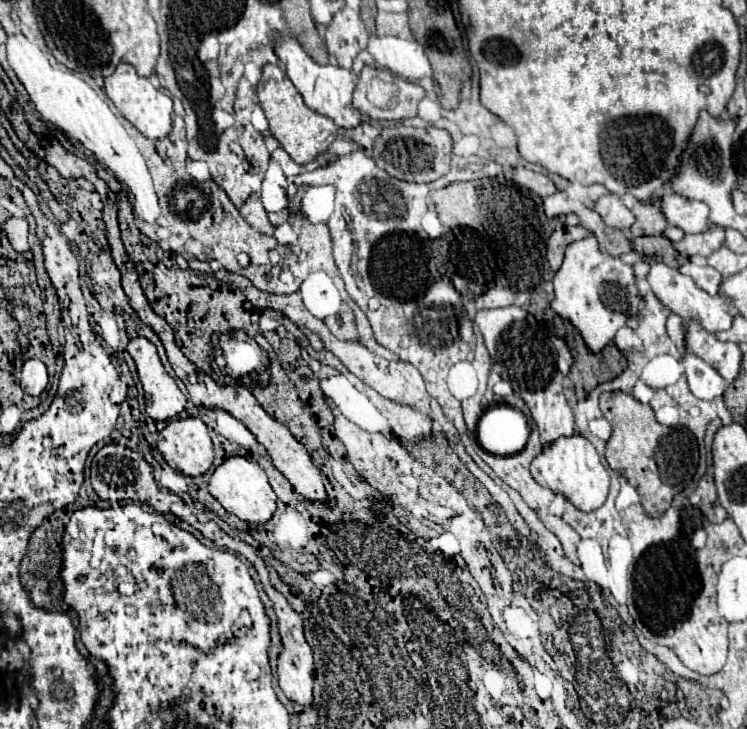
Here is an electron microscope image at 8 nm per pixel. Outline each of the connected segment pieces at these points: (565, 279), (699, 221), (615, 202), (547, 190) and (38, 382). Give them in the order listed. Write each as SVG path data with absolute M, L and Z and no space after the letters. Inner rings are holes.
M594 236L570 242L566 246L564 262L554 276L552 310L570 320L580 330L586 346L592 352L600 352L614 340L616 330L636 314L640 302L642 296L634 284L632 266L624 264L620 258L612 258L610 254L600 252ZM626 292L632 292L632 310L628 306Z
M668 192L660 198L660 210L668 224L682 228L686 234L696 234L708 228L708 206L704 202Z
M610 194L610 196L600 196L596 200L596 206L594 210L602 216L602 220L608 224L608 226L614 226L614 228L630 228L634 224L634 214L618 200L618 196Z
M516 168L512 180L518 182L518 184L522 184L522 186L526 186L526 188L532 190L532 192L536 192L536 194L542 196L542 198L558 192L558 186L556 186L546 174L532 172L532 170L526 170L526 168Z
M38 358L26 360L22 366L20 384L24 392L44 392L48 384L48 372L46 372L44 362Z

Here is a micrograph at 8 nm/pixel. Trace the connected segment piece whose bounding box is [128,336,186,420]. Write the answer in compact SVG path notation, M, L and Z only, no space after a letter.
M138 336L128 342L128 354L138 366L138 376L146 396L146 414L154 420L170 420L178 416L186 406L186 396L164 370L156 346Z

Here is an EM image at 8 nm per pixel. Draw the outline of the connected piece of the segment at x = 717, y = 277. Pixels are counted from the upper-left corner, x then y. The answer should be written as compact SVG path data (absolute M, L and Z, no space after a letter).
M686 262L678 268L682 274L688 274L702 290L706 290L710 296L718 296L720 290L720 282L722 282L722 274L718 274L718 270L714 270L712 266L698 266L694 262Z

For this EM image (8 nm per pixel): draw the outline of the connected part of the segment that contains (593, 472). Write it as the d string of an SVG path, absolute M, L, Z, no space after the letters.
M580 434L558 438L550 446L544 446L542 454L538 454L530 464L530 474L540 486L564 494L582 512L592 512L600 508L608 496L608 486L610 486L608 470L602 466L600 456L592 446L592 442Z

